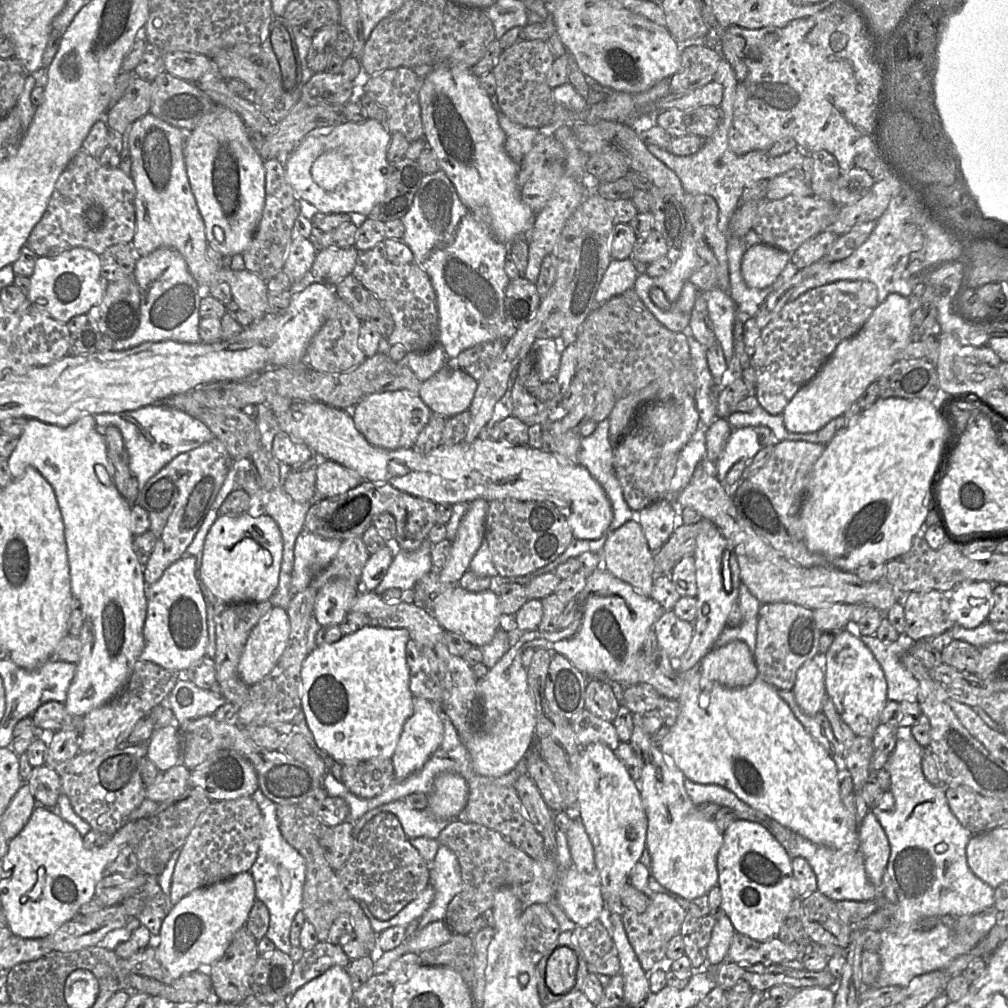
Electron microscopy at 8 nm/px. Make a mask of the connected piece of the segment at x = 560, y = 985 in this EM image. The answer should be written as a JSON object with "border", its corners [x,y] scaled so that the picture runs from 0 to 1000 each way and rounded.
{"border":[[[564,939],[551,941],[542,955],[542,977],[550,986],[563,986],[570,976],[572,947]]]}

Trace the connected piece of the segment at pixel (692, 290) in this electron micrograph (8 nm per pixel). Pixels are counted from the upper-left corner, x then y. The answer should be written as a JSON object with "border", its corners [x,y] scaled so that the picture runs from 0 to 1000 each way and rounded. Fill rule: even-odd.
{"border":[[[682,279],[677,285],[674,296],[667,302],[665,308],[658,309],[650,302],[646,303],[646,308],[651,316],[661,325],[669,329],[677,329],[684,323],[691,290],[692,287]]]}

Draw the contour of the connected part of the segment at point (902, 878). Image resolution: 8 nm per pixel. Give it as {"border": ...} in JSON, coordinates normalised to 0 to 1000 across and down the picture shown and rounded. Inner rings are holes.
{"border":[[[894,726],[894,729],[890,734],[887,744],[882,750],[879,759],[877,760],[880,762],[884,770],[883,784],[888,793],[888,802],[885,805],[876,805],[869,801],[864,803],[864,805],[867,807],[872,816],[876,820],[882,833],[883,850],[881,853],[879,864],[883,872],[885,873],[887,882],[889,883],[891,889],[891,894],[887,898],[878,895],[876,899],[876,902],[879,904],[879,918],[877,919],[876,922],[872,924],[874,928],[874,938],[870,943],[873,948],[874,962],[867,977],[861,979],[873,980],[879,978],[893,978],[897,980],[909,968],[919,966],[932,961],[938,961],[949,948],[954,947],[960,944],[961,942],[963,942],[975,930],[977,930],[981,926],[981,924],[977,924],[977,921],[973,922],[970,925],[968,925],[968,922],[958,923],[957,926],[957,919],[954,918],[951,924],[946,926],[943,930],[939,930],[940,920],[936,916],[931,916],[930,918],[922,922],[915,920],[915,917],[919,912],[932,911],[937,908],[941,908],[946,910],[965,908],[985,901],[986,883],[987,883],[986,881],[975,875],[972,871],[970,871],[962,862],[959,855],[958,840],[965,827],[959,821],[957,821],[948,812],[948,810],[944,807],[938,789],[938,781],[926,779],[918,772],[914,760],[915,747],[916,747],[916,741],[913,738],[911,738],[911,736],[907,733],[907,731],[902,726]],[[954,928],[956,928],[955,929],[956,932],[959,932],[958,935],[956,935],[953,938],[948,938],[947,936],[952,932]]]}

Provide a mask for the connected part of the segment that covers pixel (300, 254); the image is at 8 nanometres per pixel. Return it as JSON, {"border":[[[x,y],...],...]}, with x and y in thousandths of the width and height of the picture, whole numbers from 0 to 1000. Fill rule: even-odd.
{"border":[[[291,236],[281,265],[291,280],[309,267],[315,247],[311,237]]]}

